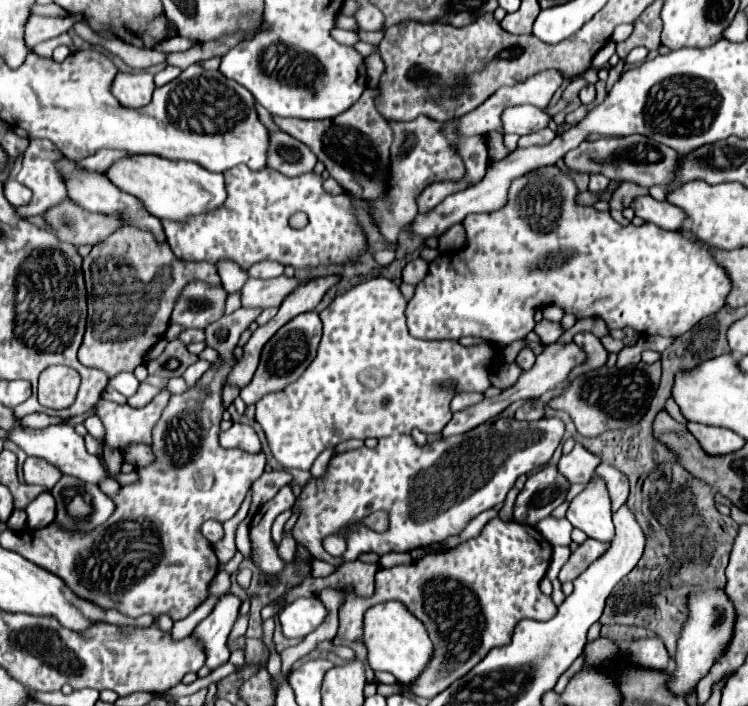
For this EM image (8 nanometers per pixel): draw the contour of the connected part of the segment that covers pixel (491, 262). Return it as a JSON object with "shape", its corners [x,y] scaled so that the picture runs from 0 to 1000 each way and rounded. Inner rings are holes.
{"shape":[[[727,237],[727,239],[717,239],[695,254],[690,254],[682,262],[682,279],[679,279],[679,290],[674,296],[666,296],[660,302],[644,302],[644,305],[631,305],[623,307],[618,313],[618,319],[623,322],[623,336],[626,336],[626,347],[612,356],[607,364],[586,364],[575,373],[572,390],[567,392],[567,398],[561,398],[556,404],[556,415],[545,429],[543,438],[543,452],[545,452],[545,466],[548,475],[556,480],[615,480],[615,477],[642,477],[650,483],[660,483],[660,486],[674,486],[682,489],[690,480],[701,480],[711,463],[714,463],[714,438],[743,429],[749,435],[757,438],[757,443],[767,443],[770,449],[805,449],[810,455],[810,460],[816,466],[834,466],[834,463],[845,463],[858,475],[912,475],[920,466],[925,466],[936,452],[960,443],[968,432],[971,432],[971,421],[979,412],[979,395],[973,390],[973,384],[955,367],[957,350],[930,339],[930,336],[914,336],[912,330],[904,327],[890,327],[874,316],[861,316],[856,322],[848,322],[845,316],[840,322],[832,322],[829,316],[824,316],[816,302],[802,302],[794,293],[775,293],[767,288],[770,279],[770,262],[765,256],[765,251],[759,245],[754,245],[749,237]],[[701,285],[719,285],[719,307],[703,307],[701,302]]]}

